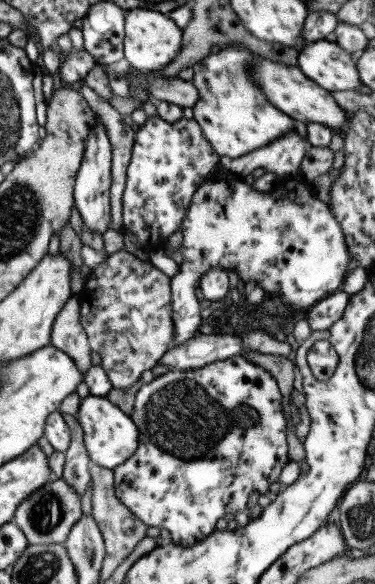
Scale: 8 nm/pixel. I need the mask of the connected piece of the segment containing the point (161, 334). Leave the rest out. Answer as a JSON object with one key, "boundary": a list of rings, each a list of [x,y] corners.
{"boundary":[[[125,249],[116,253],[110,253],[110,255],[108,254],[106,261],[91,268],[90,273],[83,281],[83,288],[79,294],[76,295],[76,298],[80,301],[80,323],[85,329],[89,346],[92,351],[96,351],[96,353],[100,355],[100,365],[104,368],[114,389],[130,389],[134,383],[141,380],[142,373],[148,371],[148,369],[152,369],[152,367],[158,364],[164,353],[172,347],[174,332],[171,306],[171,278],[166,276],[162,271],[156,269],[150,261],[141,260],[140,258],[135,257],[135,255],[127,252]]]}

